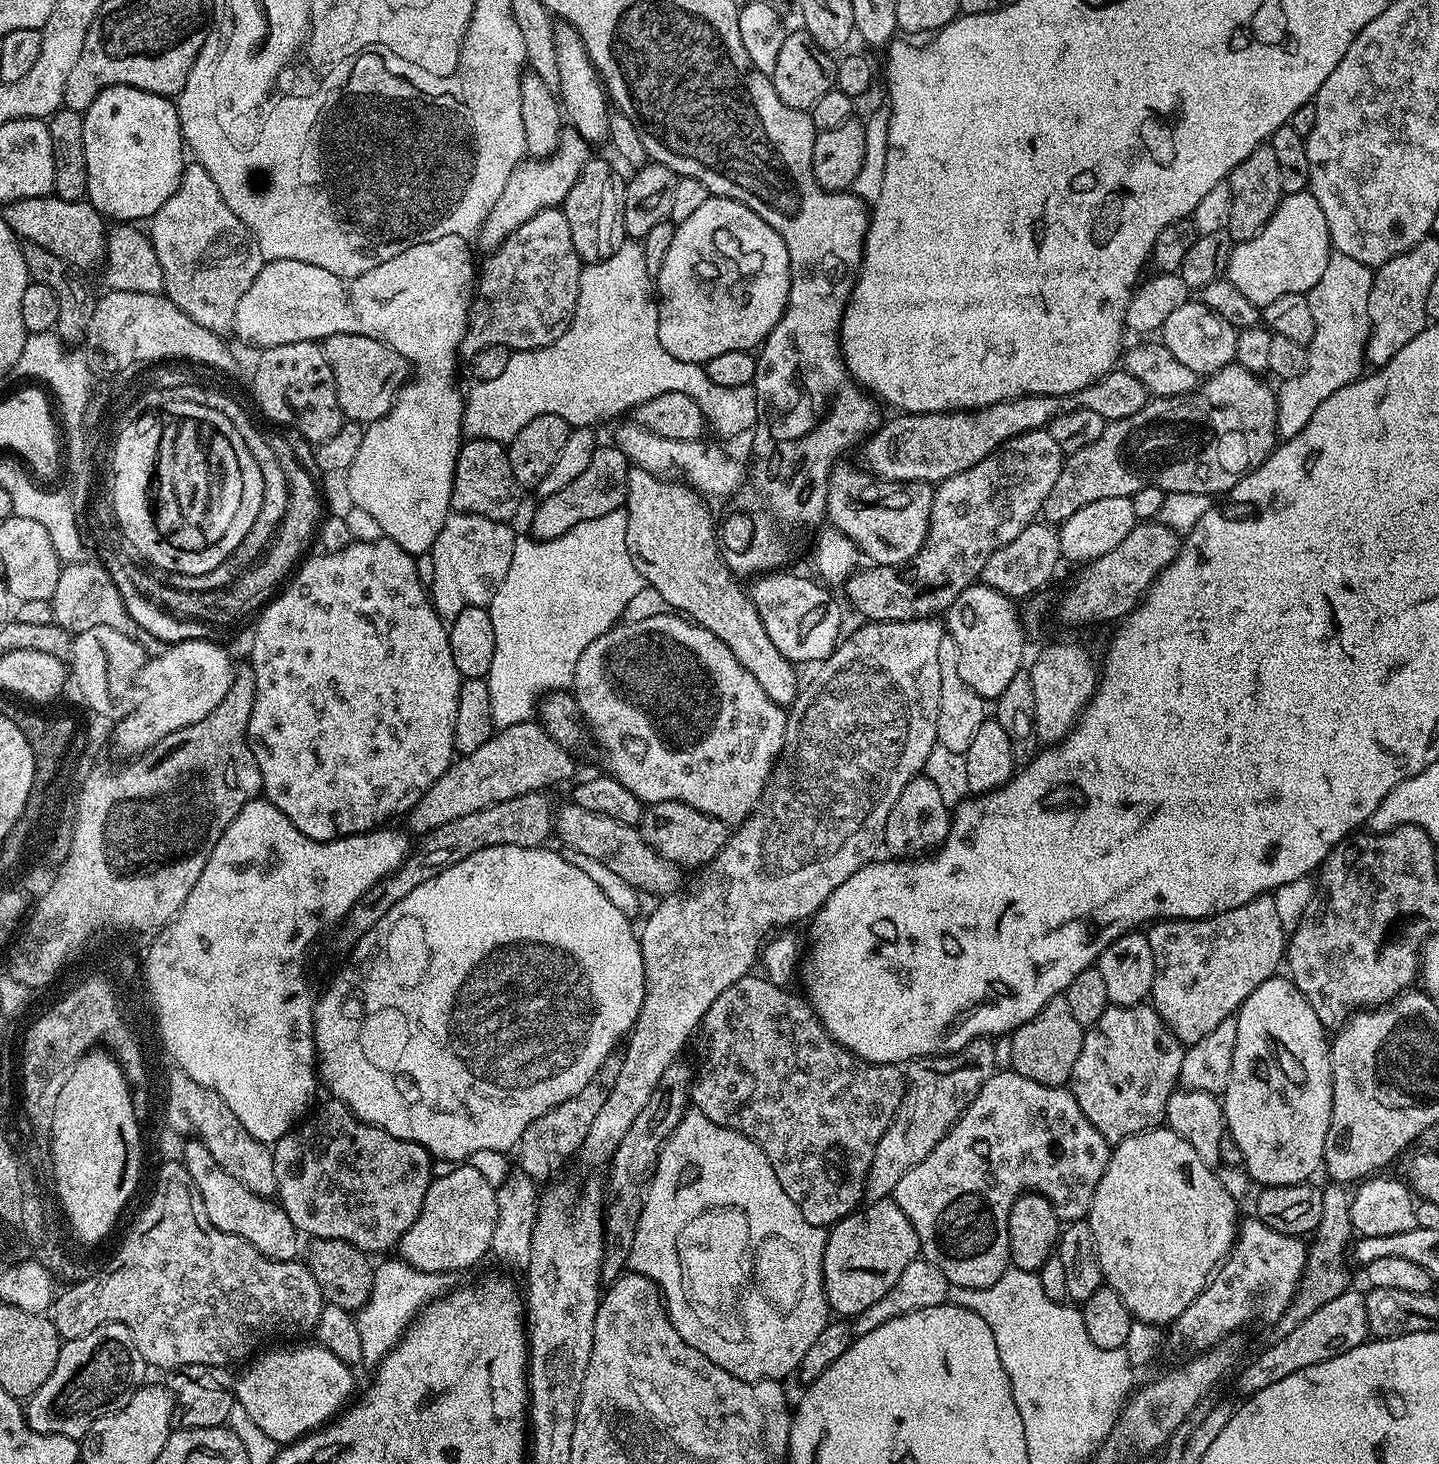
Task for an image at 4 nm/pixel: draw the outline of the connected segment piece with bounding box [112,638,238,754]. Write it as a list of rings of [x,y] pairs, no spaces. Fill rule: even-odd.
[[[212,638],[180,641],[169,644],[156,657],[145,663],[138,677],[139,687],[144,687],[144,697],[133,712],[125,711],[115,721],[112,740],[120,752],[139,754],[152,748],[166,734],[182,730],[194,722],[202,722],[234,682],[238,668],[232,665],[232,656]]]

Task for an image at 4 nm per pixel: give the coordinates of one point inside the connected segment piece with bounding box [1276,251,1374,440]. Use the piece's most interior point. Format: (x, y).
(1339, 300)

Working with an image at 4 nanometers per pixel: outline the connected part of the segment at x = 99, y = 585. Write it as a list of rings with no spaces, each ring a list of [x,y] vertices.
[[[100,562],[65,563],[58,574],[58,586],[54,586],[51,602],[53,621],[70,633],[75,634],[90,626],[110,626],[129,634],[137,631],[124,608],[124,594],[119,592]]]

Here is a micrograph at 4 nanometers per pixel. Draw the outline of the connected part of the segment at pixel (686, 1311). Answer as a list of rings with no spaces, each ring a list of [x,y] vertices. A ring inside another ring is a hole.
[[[689,1110],[660,1148],[627,1267],[654,1281],[678,1334],[682,1334],[690,1346],[706,1354],[706,1358],[739,1380],[783,1381],[784,1376],[791,1372],[793,1375],[799,1369],[806,1350],[814,1346],[818,1334],[822,1334],[830,1319],[822,1278],[822,1258],[827,1241],[827,1231],[806,1222],[802,1210],[790,1202],[790,1194],[782,1190],[782,1182],[778,1182],[778,1174],[774,1174],[774,1166],[770,1166],[770,1158],[766,1158],[762,1146],[733,1128],[710,1122],[706,1114]],[[772,1232],[796,1240],[800,1252],[804,1252],[804,1264],[808,1264],[804,1304],[800,1304],[800,1312],[792,1312],[788,1320],[772,1316],[768,1304],[756,1304],[756,1292],[752,1292],[752,1284],[748,1284],[748,1252],[752,1252],[748,1244],[760,1240],[760,1236],[772,1236]]]

